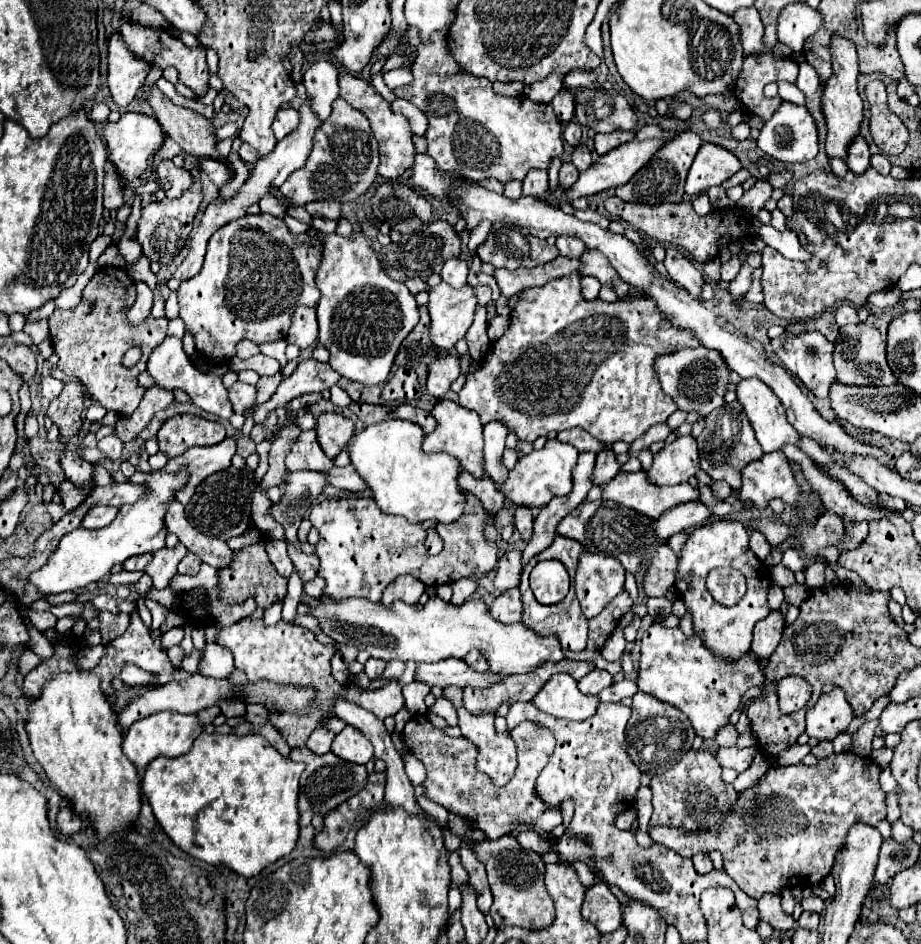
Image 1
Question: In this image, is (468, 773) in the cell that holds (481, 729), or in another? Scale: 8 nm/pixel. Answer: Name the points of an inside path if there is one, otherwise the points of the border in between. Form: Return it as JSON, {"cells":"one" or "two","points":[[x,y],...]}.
{"cells":"two","points":[[461,737],[467,738],[478,747],[477,767],[484,774],[487,774],[494,781],[495,785],[506,785],[507,783]]}

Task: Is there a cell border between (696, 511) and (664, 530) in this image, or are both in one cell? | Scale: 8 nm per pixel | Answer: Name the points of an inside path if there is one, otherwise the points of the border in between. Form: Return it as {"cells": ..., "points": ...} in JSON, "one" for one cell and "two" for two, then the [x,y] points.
{"cells":"one","points":[[682,520]]}

